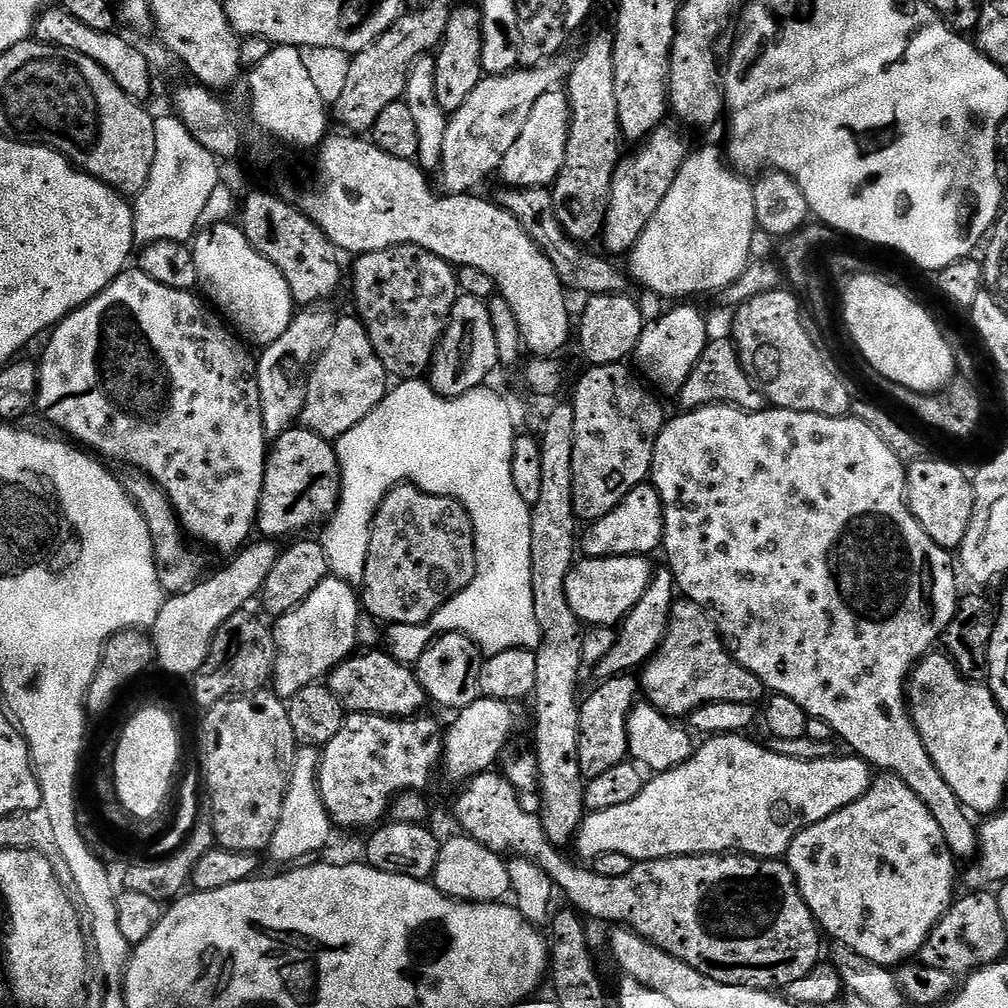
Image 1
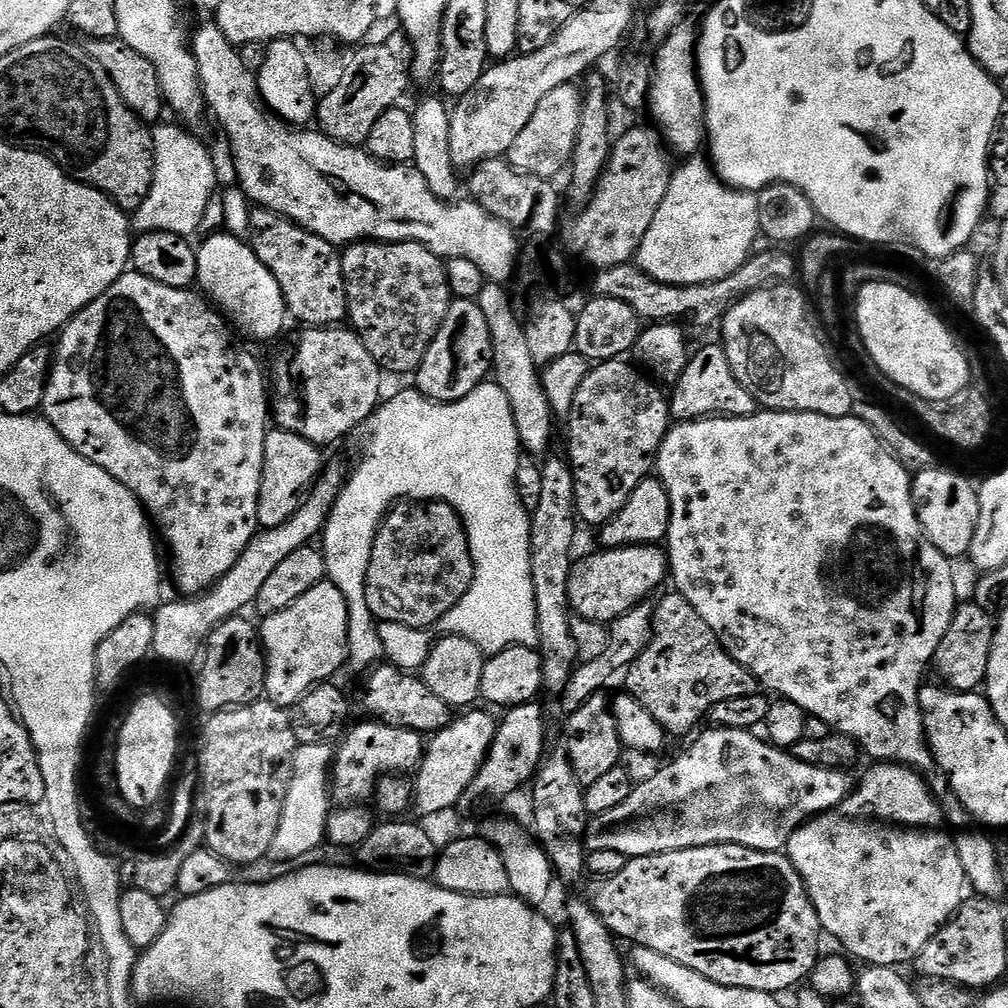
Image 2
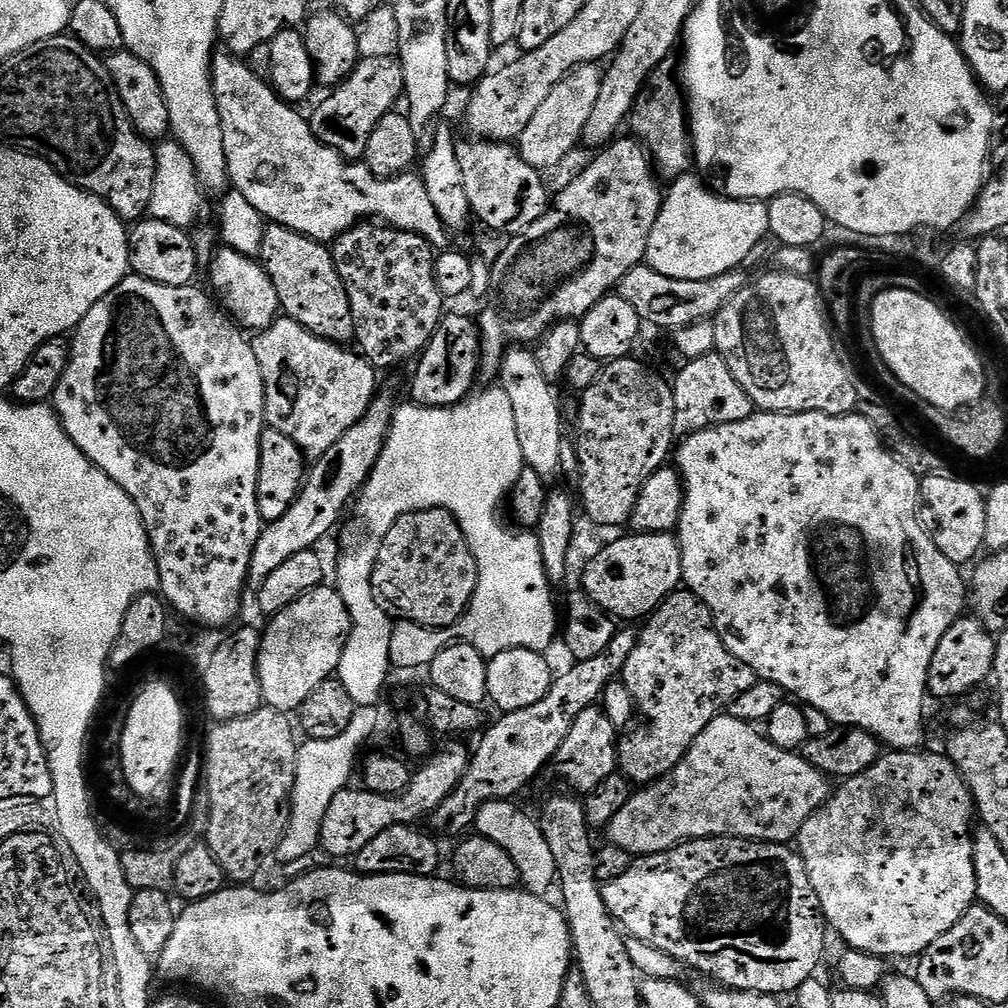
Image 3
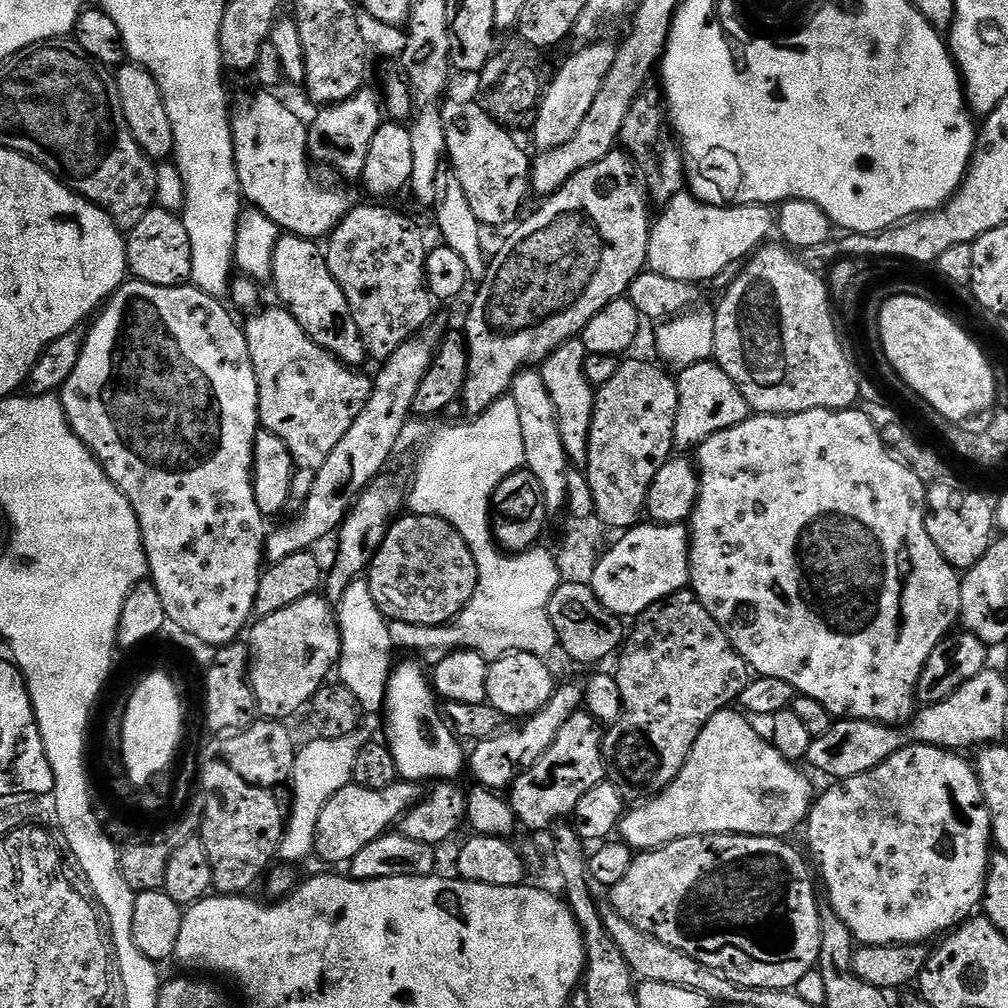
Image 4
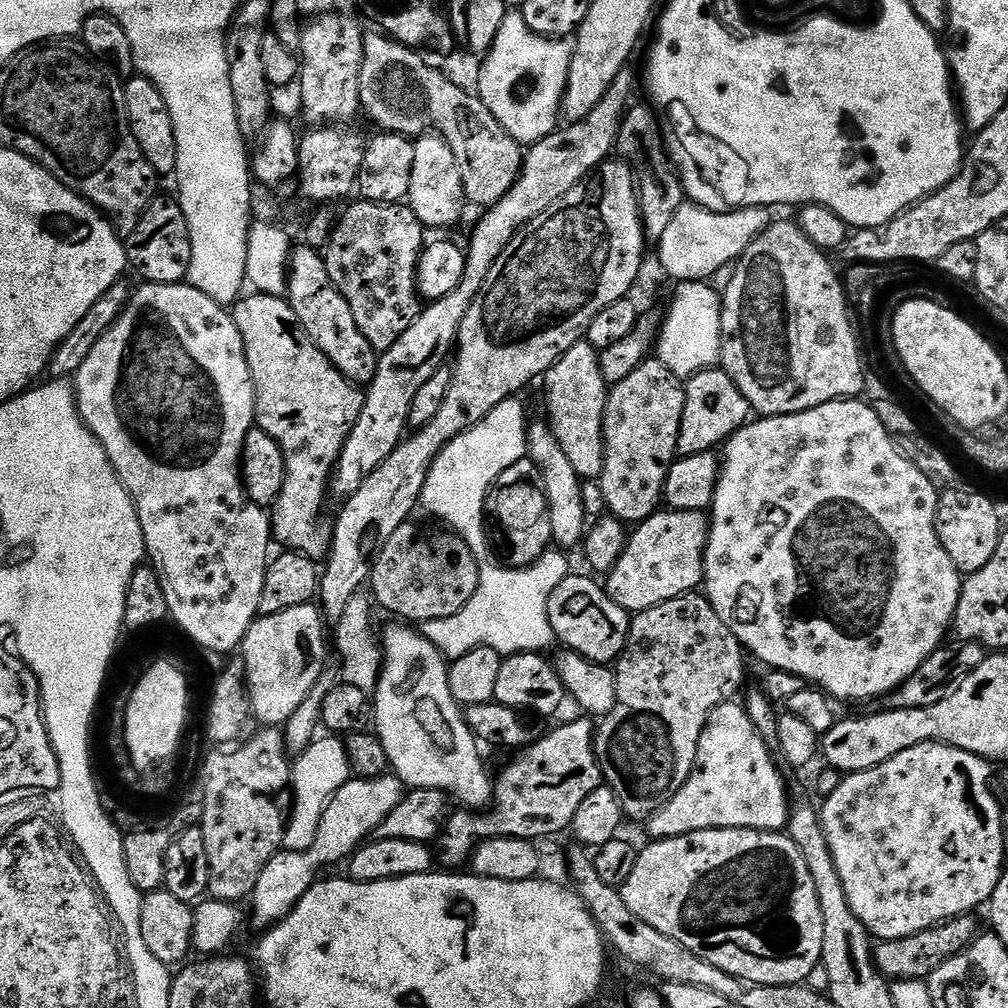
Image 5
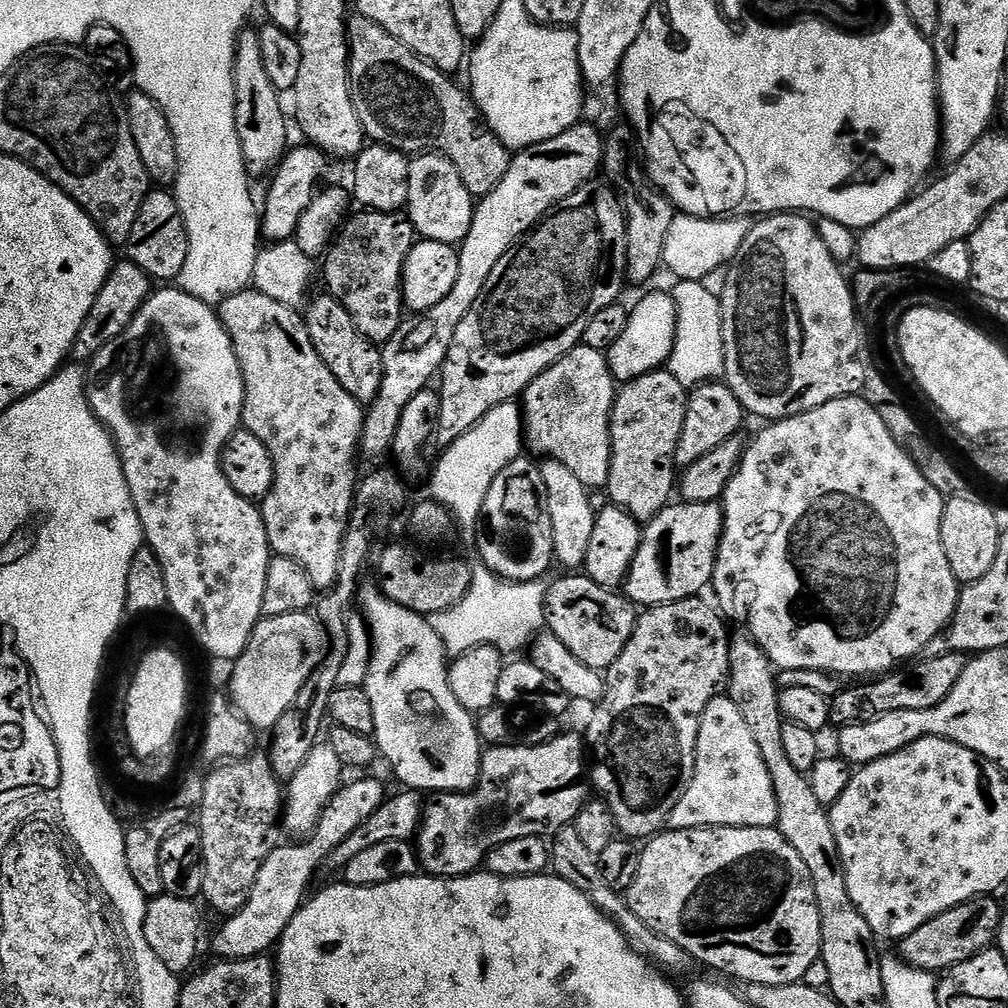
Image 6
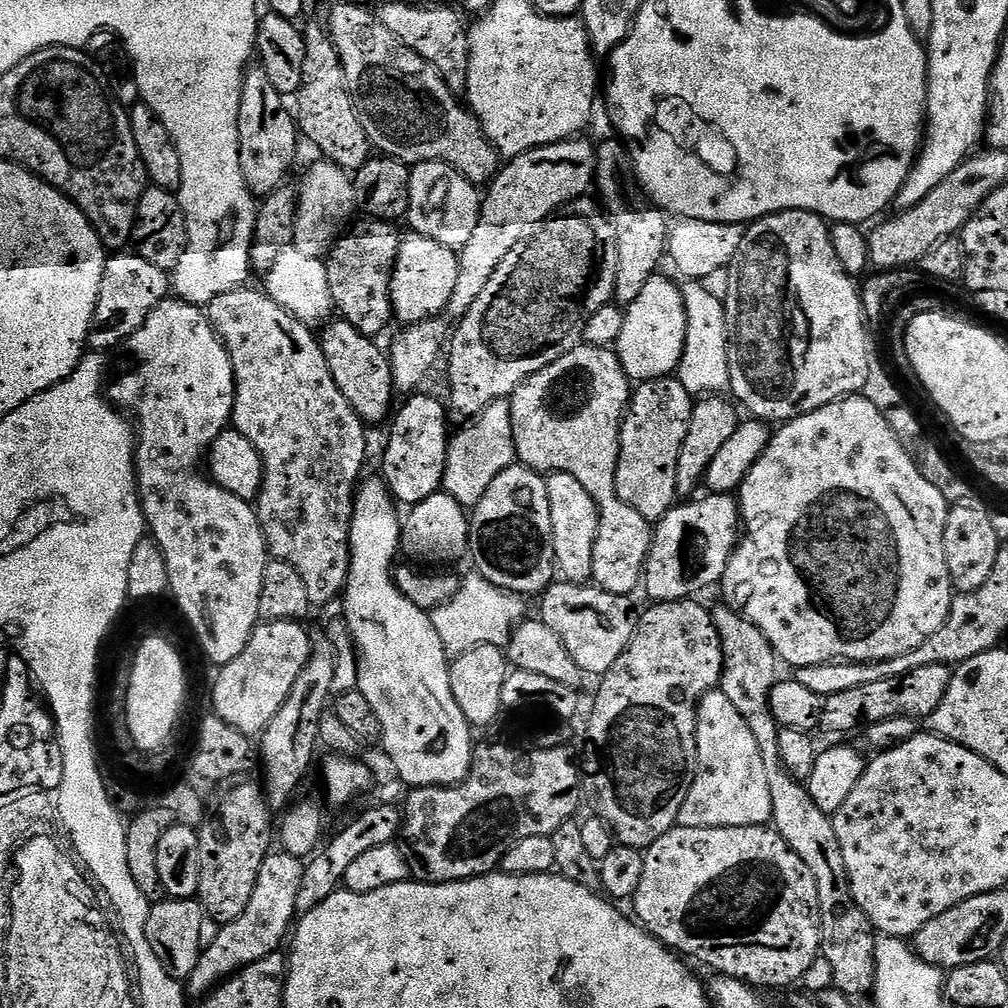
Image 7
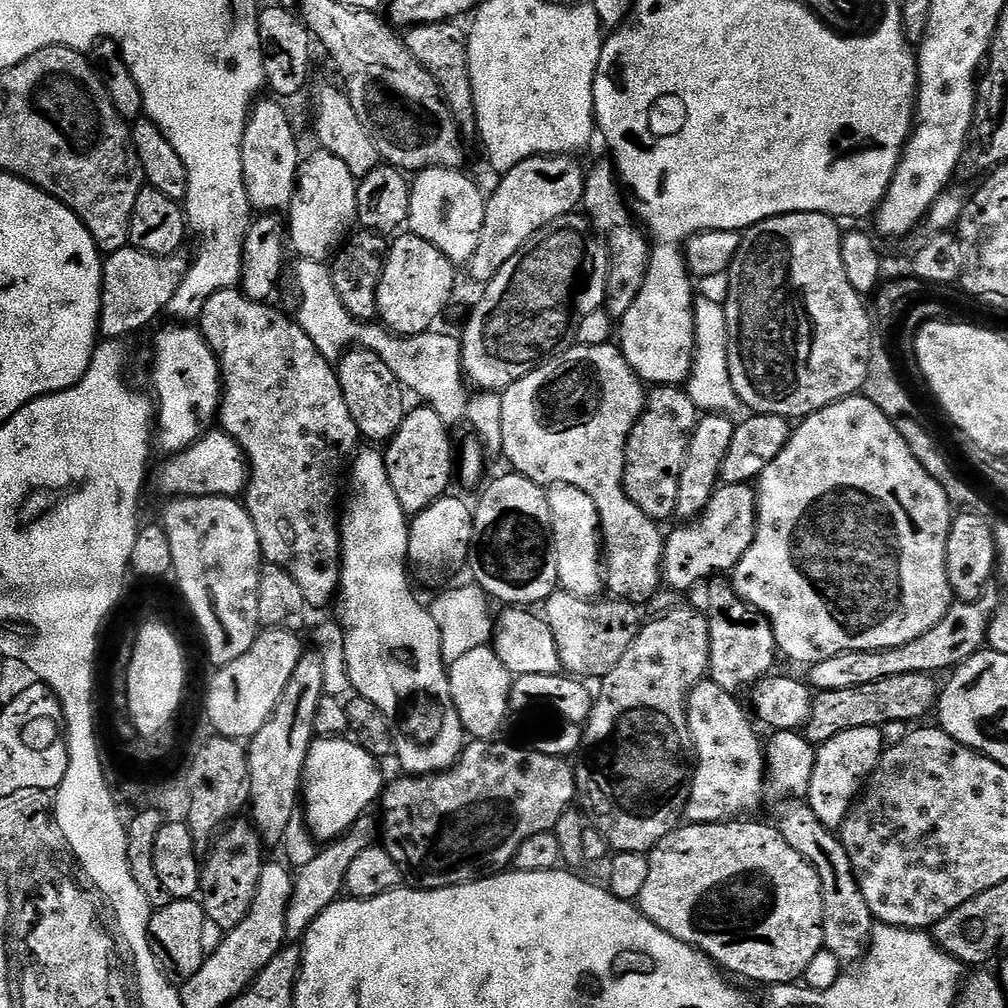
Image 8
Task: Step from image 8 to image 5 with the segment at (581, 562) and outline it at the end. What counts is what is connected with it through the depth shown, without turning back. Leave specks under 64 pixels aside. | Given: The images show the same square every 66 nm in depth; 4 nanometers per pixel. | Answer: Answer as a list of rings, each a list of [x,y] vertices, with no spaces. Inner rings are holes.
[[[533,419],[528,426],[527,459],[534,462],[538,474],[542,478],[544,493],[548,499],[550,510],[550,526],[552,527],[553,541],[561,549],[569,550],[581,543],[586,535],[584,524],[584,492],[580,489],[582,478],[574,470],[570,458],[566,458],[566,450],[558,446],[558,438],[543,419]]]

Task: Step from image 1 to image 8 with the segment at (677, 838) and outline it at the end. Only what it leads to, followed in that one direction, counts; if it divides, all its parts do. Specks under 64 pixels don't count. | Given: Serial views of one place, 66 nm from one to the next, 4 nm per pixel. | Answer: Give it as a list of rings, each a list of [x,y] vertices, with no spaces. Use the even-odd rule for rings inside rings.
[[[705,678],[693,686],[688,694],[688,725],[692,735],[694,749],[694,771],[692,773],[692,789],[690,798],[684,807],[684,815],[689,824],[718,824],[732,822],[743,812],[756,808],[760,804],[760,796],[766,792],[766,752],[762,740],[756,737],[757,725],[750,719],[749,713],[739,704],[733,693],[722,690],[710,678]]]

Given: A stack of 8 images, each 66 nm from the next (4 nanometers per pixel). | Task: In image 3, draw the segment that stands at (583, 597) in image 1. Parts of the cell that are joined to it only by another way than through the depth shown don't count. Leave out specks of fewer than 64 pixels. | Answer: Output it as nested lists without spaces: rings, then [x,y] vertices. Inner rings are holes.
[[[671,532],[627,534],[608,544],[588,564],[583,591],[609,616],[624,622],[636,622],[651,614],[664,597],[681,587],[682,554],[680,541]]]

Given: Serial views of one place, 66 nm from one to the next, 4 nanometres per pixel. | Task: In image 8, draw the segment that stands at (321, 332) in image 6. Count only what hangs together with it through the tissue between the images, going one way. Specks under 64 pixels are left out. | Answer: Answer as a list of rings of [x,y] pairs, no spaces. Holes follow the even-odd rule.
[[[353,346],[344,352],[335,365],[335,370],[338,382],[342,386],[342,398],[346,398],[350,418],[354,418],[361,437],[376,446],[387,445],[392,436],[398,434],[398,426],[402,426],[406,411],[406,391],[394,376],[394,372],[377,354]]]

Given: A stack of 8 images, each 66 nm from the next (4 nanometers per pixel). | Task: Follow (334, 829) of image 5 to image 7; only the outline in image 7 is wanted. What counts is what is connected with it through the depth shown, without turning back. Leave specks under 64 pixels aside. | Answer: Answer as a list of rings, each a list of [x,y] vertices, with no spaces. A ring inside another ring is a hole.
[[[283,850],[273,851],[262,862],[262,870],[258,870],[258,882],[254,886],[254,895],[242,918],[223,925],[216,937],[207,941],[206,947],[198,958],[198,966],[194,966],[194,974],[186,981],[186,992],[189,997],[203,998],[228,977],[241,972],[246,966],[258,962],[258,958],[266,958],[266,954],[281,951],[280,943],[287,941],[290,929],[297,919],[296,903],[298,902],[298,886],[302,886],[302,874],[305,861],[299,856],[291,856]]]

